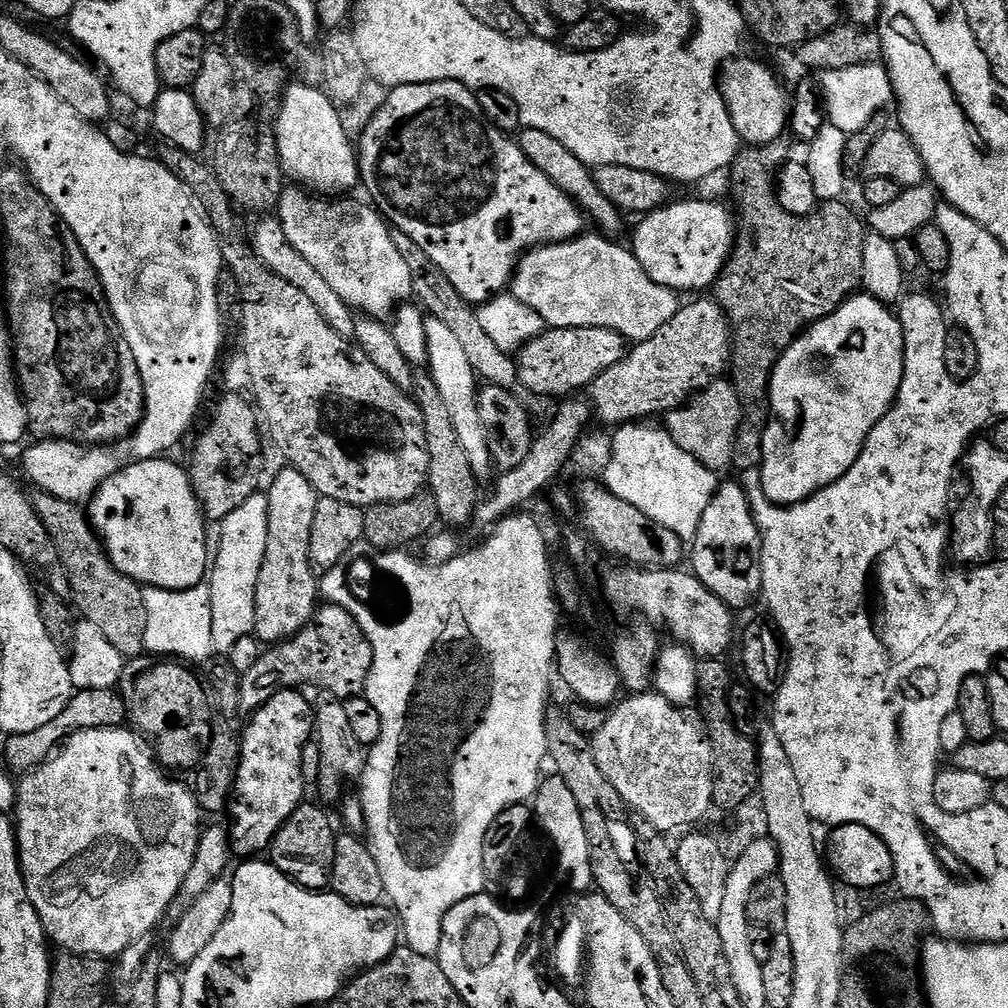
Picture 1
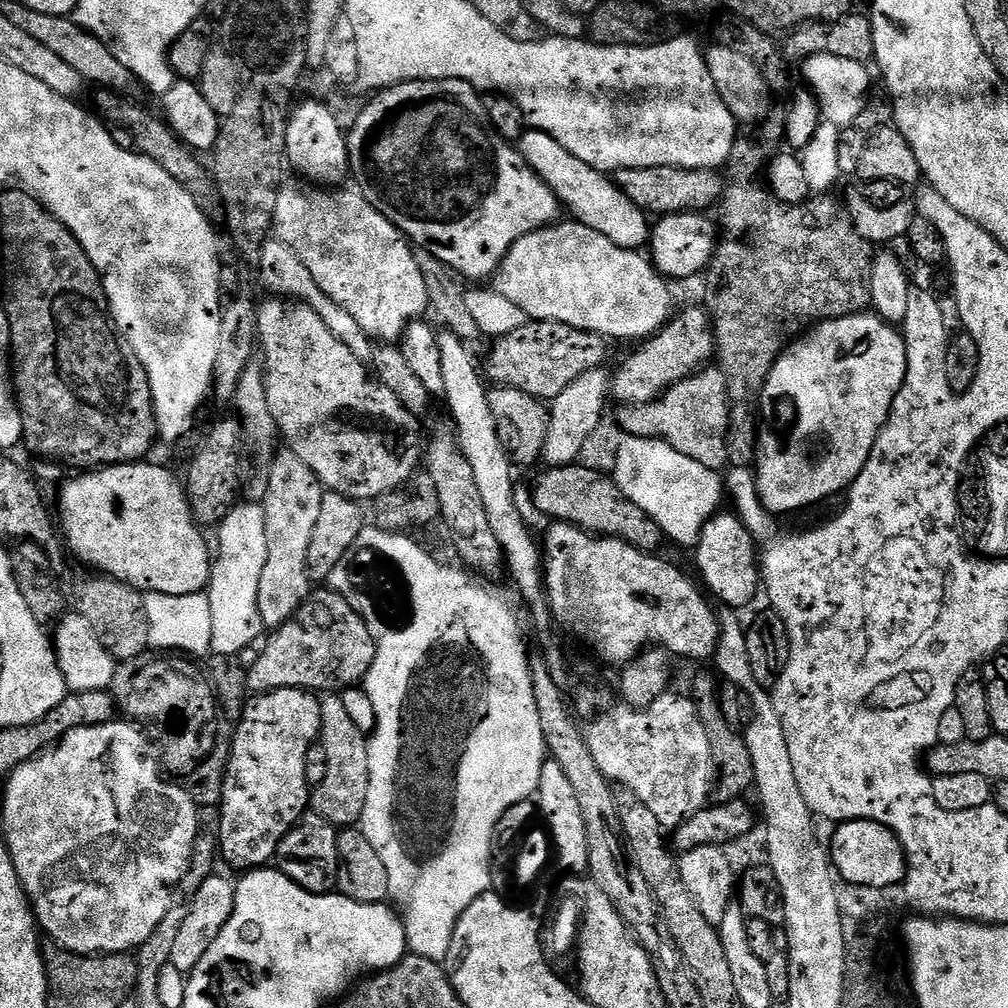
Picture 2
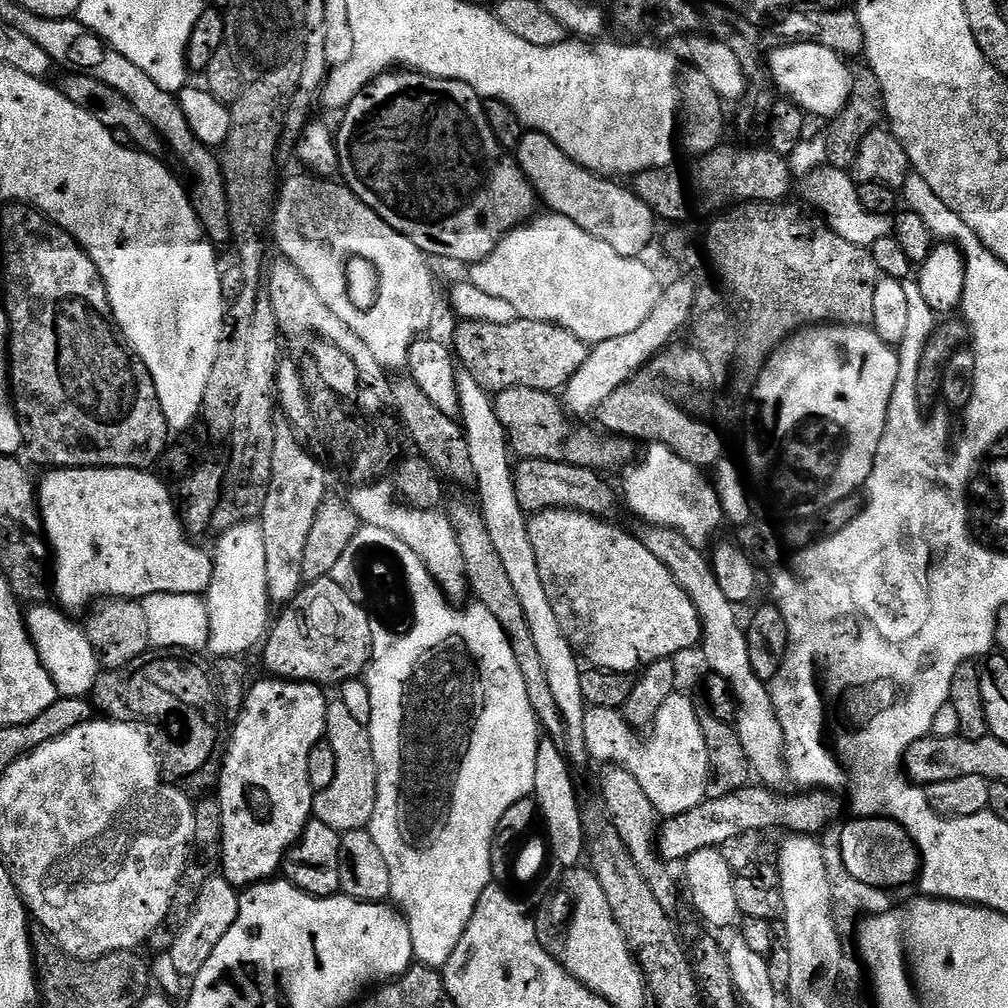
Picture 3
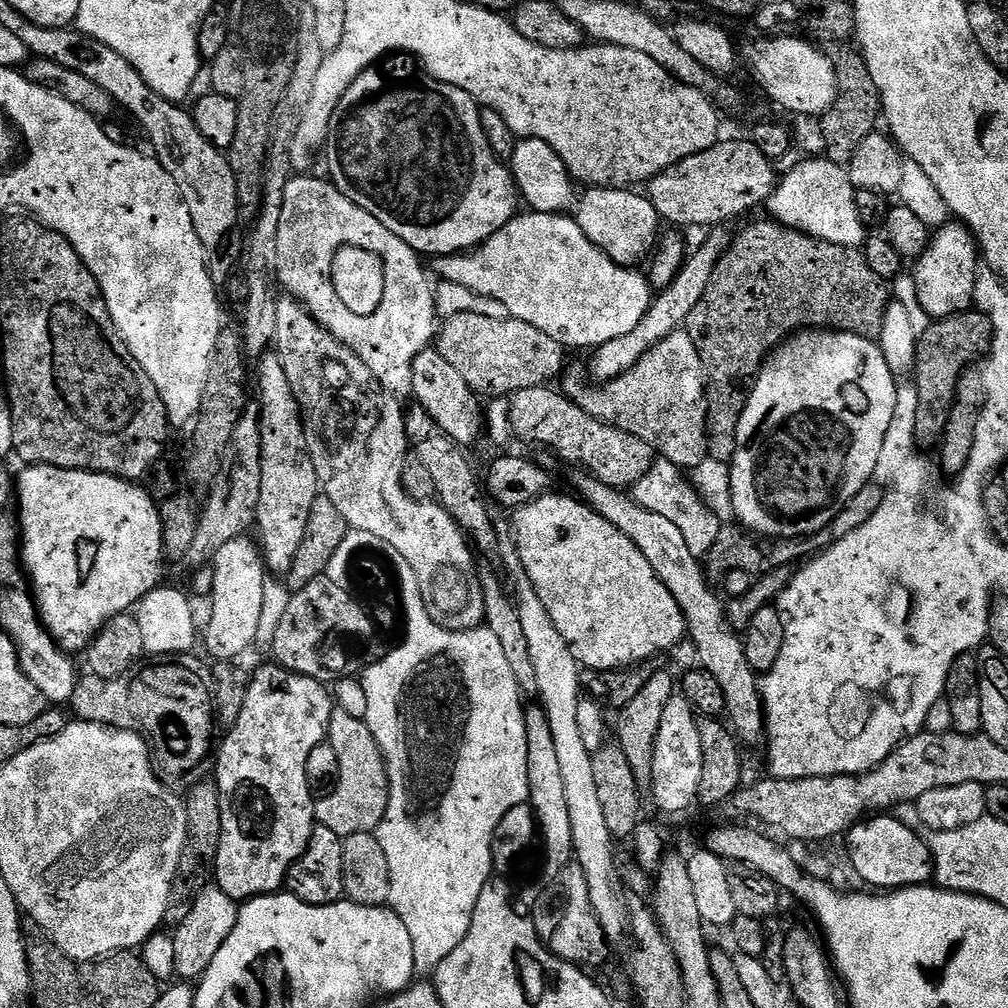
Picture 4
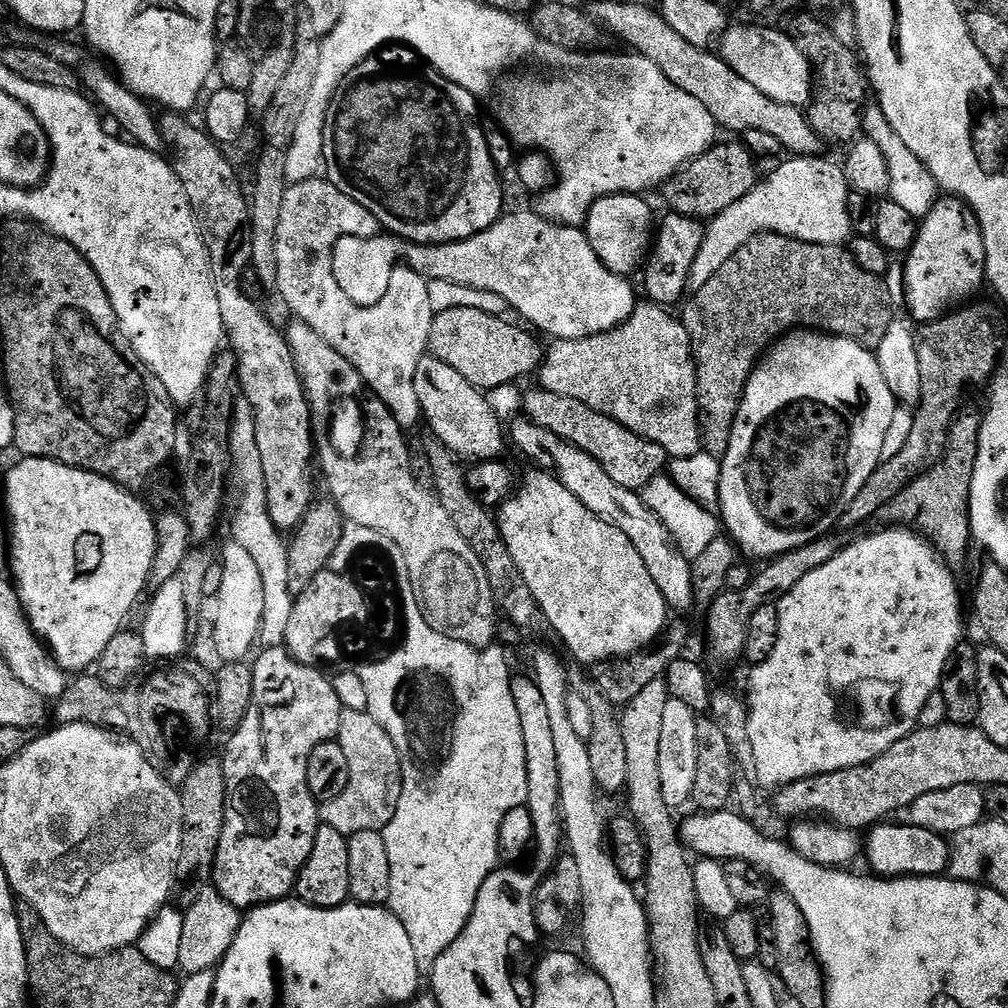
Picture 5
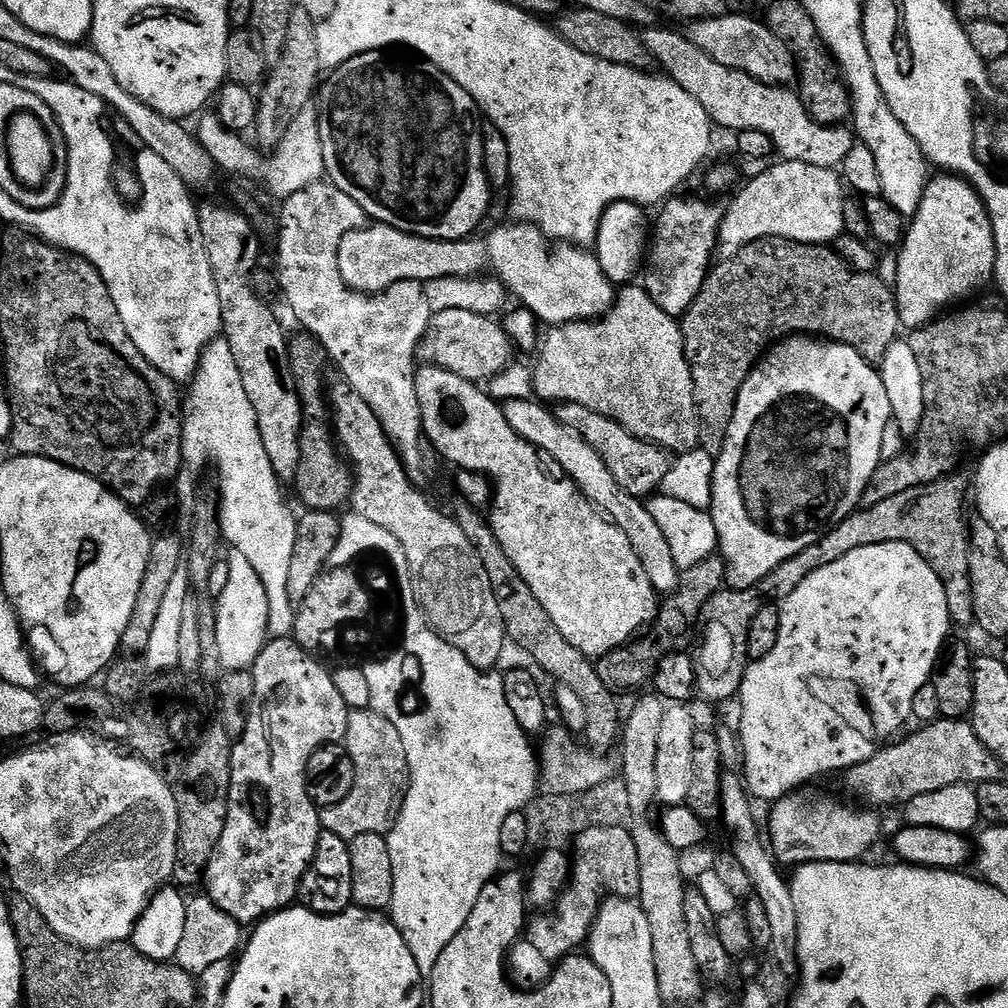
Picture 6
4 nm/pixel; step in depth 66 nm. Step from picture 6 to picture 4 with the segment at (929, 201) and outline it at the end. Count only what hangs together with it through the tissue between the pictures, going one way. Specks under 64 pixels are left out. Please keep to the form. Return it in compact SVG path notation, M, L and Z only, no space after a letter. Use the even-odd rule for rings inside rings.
M949 222L941 224L931 233L925 252L915 261L914 279L918 290L918 302L933 321L944 320L973 307L972 295L976 285L976 273L982 264L978 241L965 224Z

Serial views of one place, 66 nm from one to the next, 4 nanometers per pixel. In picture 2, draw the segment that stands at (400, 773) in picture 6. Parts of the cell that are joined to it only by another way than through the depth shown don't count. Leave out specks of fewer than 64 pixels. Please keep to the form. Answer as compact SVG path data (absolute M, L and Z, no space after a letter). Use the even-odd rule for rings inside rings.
M328 694L320 700L320 739L326 750L326 778L310 792L311 811L317 812L326 822L337 826L352 826L359 821L366 806L366 794L370 786L370 762L368 761L368 740L353 720L346 714L340 696Z

